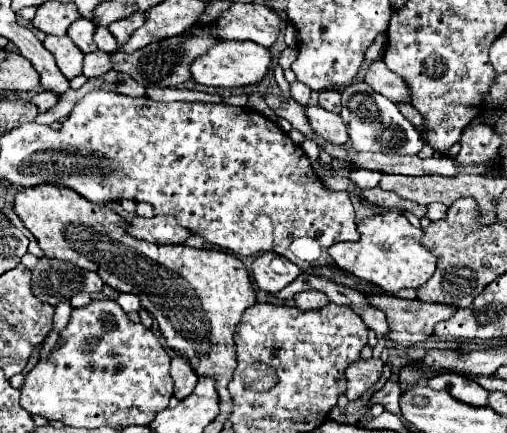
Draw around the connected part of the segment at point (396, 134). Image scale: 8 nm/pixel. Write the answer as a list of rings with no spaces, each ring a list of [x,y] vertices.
[[[352,82],[342,90],[342,120],[348,128],[352,148],[358,152],[384,152],[414,156],[424,146],[424,140],[414,124],[410,124],[388,98],[372,92],[366,82]]]

